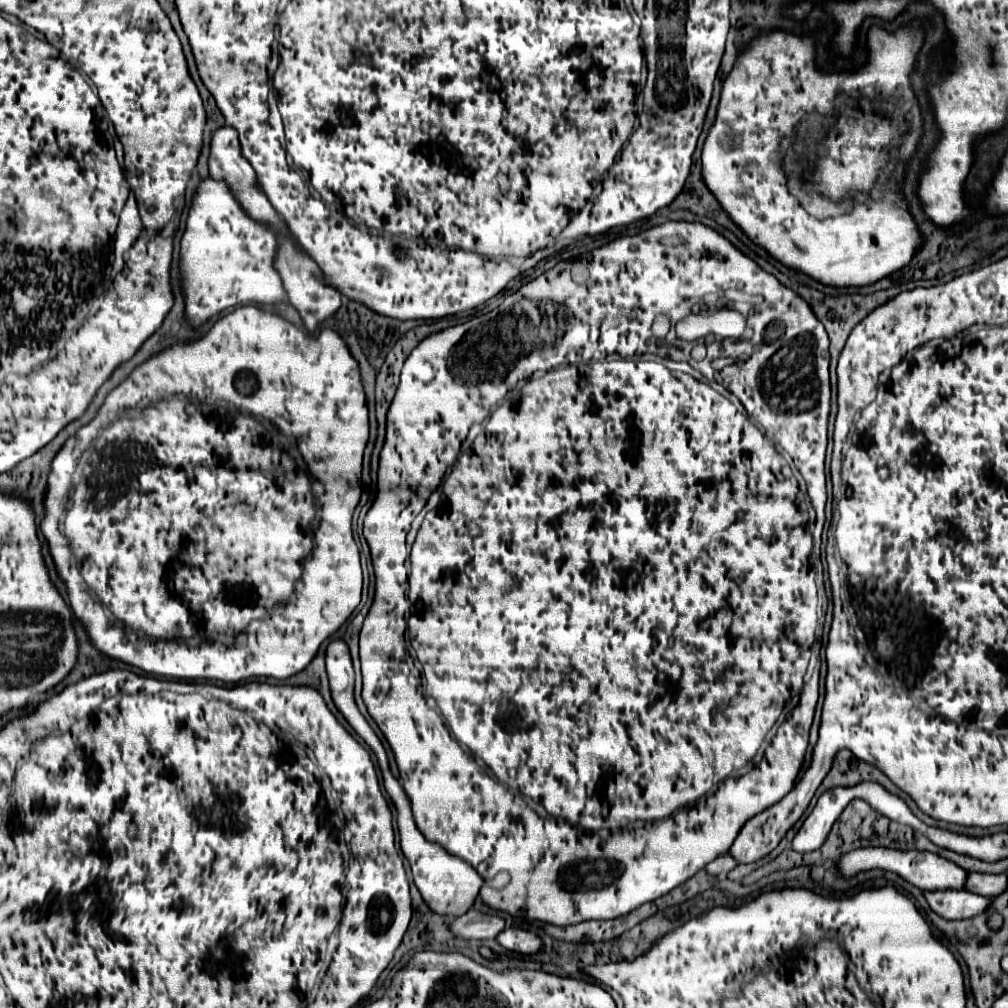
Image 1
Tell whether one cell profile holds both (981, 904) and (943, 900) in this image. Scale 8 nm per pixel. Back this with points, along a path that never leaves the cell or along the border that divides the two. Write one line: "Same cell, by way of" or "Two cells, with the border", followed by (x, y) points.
Same cell, by way of (962, 896)

